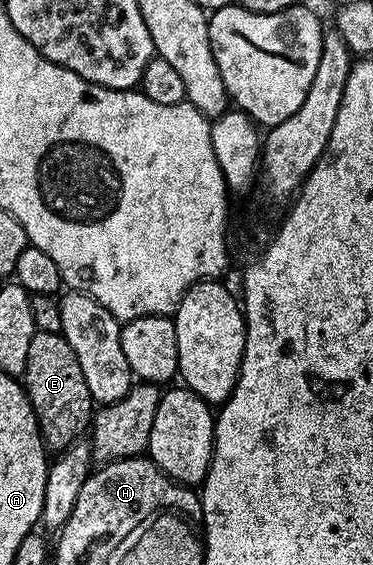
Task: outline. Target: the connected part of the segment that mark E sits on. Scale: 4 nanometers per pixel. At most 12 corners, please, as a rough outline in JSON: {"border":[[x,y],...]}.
{"border":[[36,331],[21,383],[43,443],[62,452],[93,419],[62,334]]}

